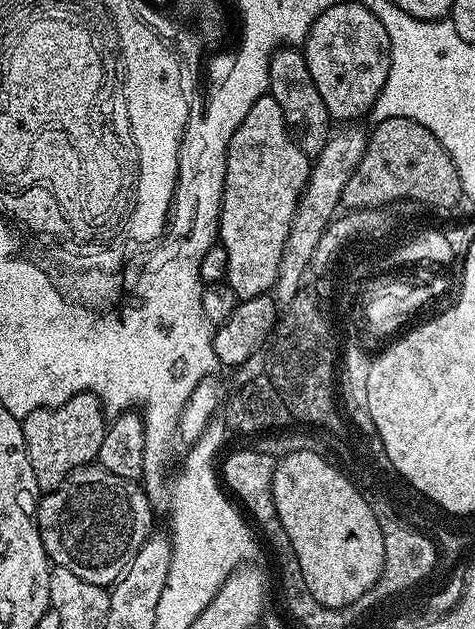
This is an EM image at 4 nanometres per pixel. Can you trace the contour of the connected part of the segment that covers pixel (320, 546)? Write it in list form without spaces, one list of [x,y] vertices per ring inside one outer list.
[[[310,449],[291,452],[280,459],[273,470],[273,499],[279,520],[289,537],[289,545],[299,560],[303,580],[307,580],[307,588],[312,594],[317,594],[321,602],[341,606],[350,598],[357,598],[357,594],[362,594],[365,586],[373,582],[373,574],[377,574],[381,566],[383,532],[379,528],[379,520],[375,520],[375,512],[362,501],[360,492],[344,471],[327,459],[324,453]]]

